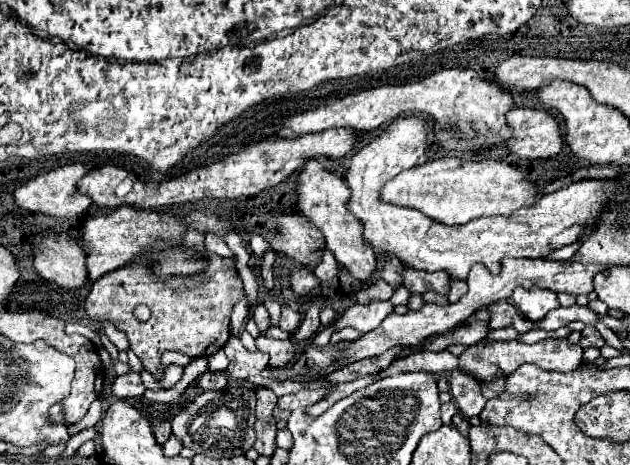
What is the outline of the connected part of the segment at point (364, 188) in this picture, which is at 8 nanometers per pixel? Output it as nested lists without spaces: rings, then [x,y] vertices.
[[[420,117],[396,119],[380,137],[370,141],[350,161],[346,183],[352,191],[348,209],[362,221],[364,239],[376,253],[400,259],[406,267],[418,271],[446,271],[448,277],[466,281],[470,267],[482,263],[490,273],[500,271],[504,257],[528,257],[542,259],[552,251],[578,243],[586,231],[568,231],[592,227],[614,195],[604,193],[604,183],[598,179],[584,179],[572,183],[554,193],[542,195],[532,207],[514,211],[510,217],[480,217],[466,225],[442,225],[416,209],[396,207],[380,201],[380,191],[386,181],[394,179],[404,169],[418,165],[418,159],[426,151],[426,123]]]

